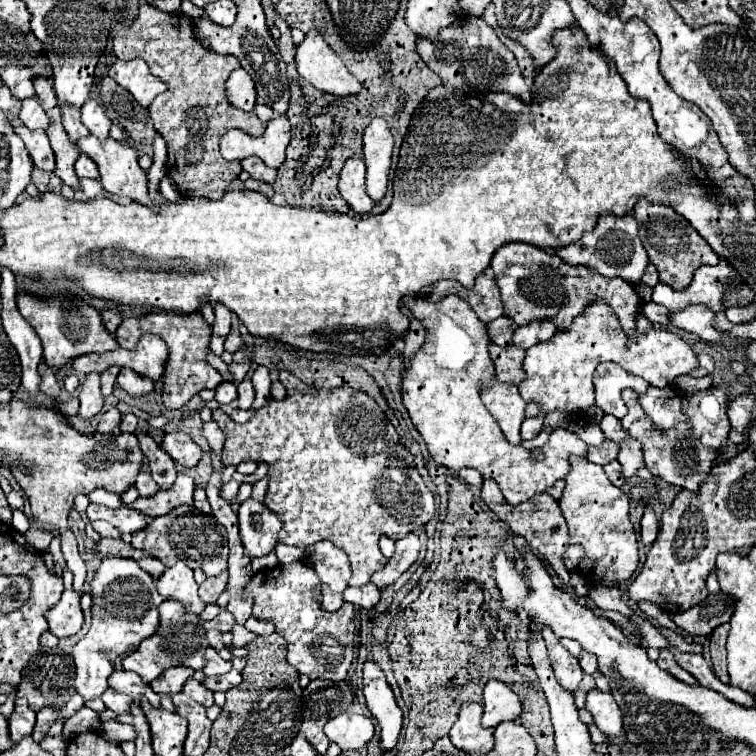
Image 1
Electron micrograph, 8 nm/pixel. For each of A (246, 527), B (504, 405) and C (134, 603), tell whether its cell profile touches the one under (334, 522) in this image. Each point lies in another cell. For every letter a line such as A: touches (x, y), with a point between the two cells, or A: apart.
A: touches (279, 518)
B: apart
C: apart

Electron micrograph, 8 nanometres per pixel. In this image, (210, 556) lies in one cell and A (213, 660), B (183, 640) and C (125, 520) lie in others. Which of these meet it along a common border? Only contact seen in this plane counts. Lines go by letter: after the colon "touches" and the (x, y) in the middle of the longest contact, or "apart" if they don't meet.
A: apart
B: apart
C: touches (141, 530)

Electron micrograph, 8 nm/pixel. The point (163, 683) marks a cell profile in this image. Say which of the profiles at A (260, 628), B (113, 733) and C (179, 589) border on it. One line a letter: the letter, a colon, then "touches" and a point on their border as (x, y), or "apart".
A: apart
B: apart
C: apart

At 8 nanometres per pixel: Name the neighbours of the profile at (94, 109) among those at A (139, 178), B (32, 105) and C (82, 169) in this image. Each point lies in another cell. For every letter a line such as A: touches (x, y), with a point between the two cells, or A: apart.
A: touches (97, 136)
B: apart
C: apart

